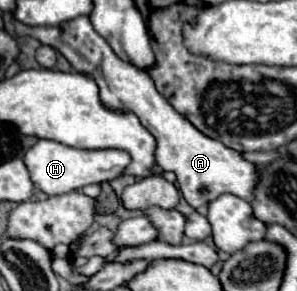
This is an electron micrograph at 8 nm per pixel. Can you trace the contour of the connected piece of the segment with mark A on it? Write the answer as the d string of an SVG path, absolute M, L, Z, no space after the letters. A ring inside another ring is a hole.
M88 16L72 18L60 26L54 27L29 27L19 26L18 36L34 36L42 44L60 50L66 60L84 74L90 74L98 88L104 106L112 110L130 110L134 112L144 128L156 138L156 162L162 170L172 170L178 178L178 186L186 202L194 208L212 202L220 194L234 194L248 202L252 202L252 192L256 190L256 164L244 160L242 152L224 146L220 140L212 140L196 130L186 116L176 112L172 104L156 90L154 80L140 72L136 66L120 60L108 42L92 28Z

